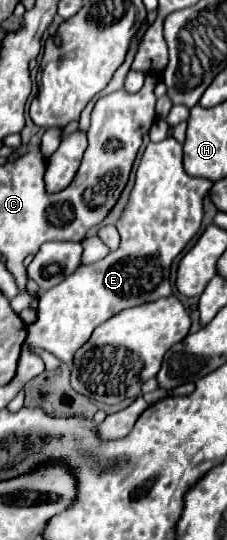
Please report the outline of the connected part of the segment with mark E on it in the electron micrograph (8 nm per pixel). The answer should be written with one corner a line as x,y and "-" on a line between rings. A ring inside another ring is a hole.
165,138
157,144
151,142
139,162
129,202
117,222
121,234
119,248
95,264
81,266
75,274
39,296
39,318
29,326
27,342
71,364
83,342
111,316
139,304
173,296
171,264
197,234
203,220
203,198
209,190
211,180
193,178
185,172
183,150
175,138

